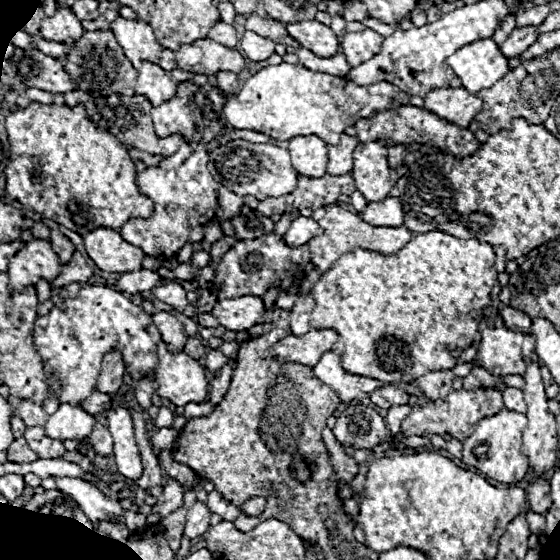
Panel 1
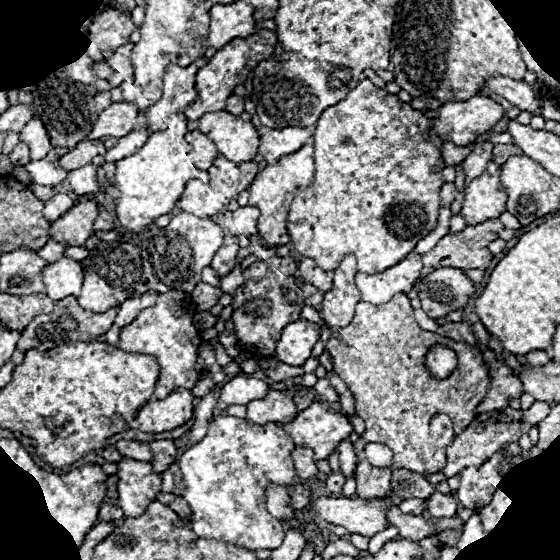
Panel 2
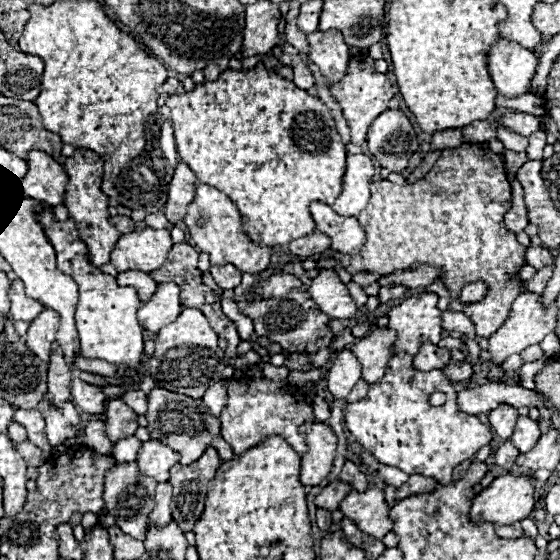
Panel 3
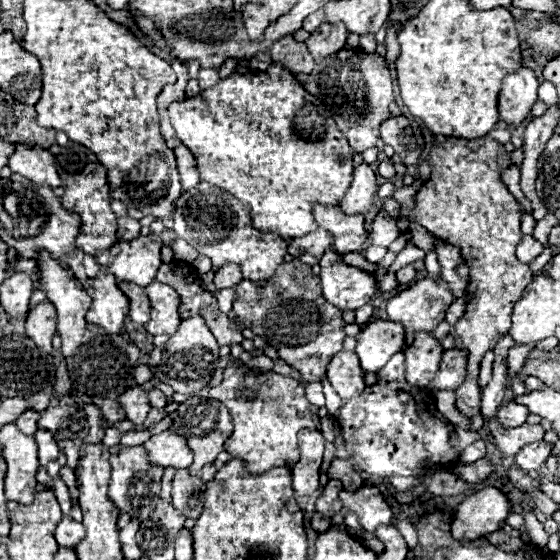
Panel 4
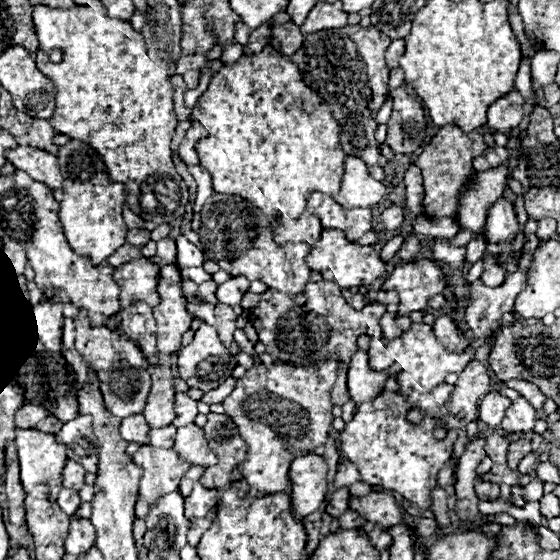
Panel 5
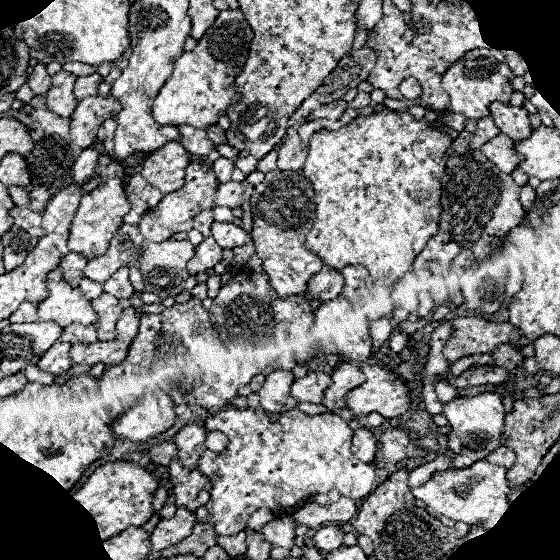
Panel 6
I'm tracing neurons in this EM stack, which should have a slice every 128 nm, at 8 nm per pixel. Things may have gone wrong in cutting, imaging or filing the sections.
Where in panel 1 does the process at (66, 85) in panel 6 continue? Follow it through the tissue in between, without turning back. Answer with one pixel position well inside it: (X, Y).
(356, 48)

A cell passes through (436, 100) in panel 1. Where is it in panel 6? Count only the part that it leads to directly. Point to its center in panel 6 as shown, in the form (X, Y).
(203, 13)

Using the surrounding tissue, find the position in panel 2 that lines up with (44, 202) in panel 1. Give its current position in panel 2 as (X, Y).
(89, 439)

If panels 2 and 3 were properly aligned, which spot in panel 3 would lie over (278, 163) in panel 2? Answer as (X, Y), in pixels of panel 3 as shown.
(193, 218)

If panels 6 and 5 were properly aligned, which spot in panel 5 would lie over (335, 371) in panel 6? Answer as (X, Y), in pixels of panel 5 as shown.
(372, 297)

